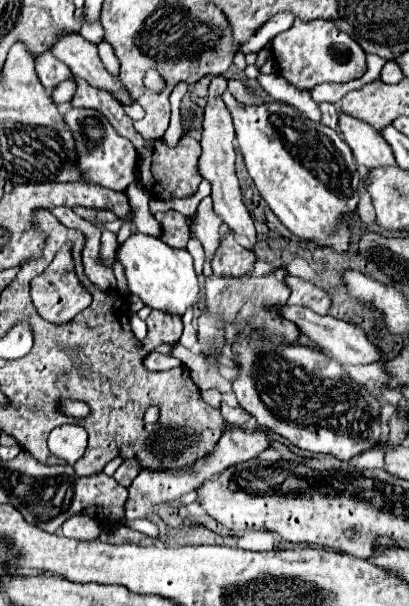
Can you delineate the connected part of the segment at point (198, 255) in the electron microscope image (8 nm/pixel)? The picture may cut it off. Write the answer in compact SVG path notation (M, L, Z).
M191 234L186 249L193 257L195 272L197 273L197 275L202 274L205 261L204 249L202 244Z

